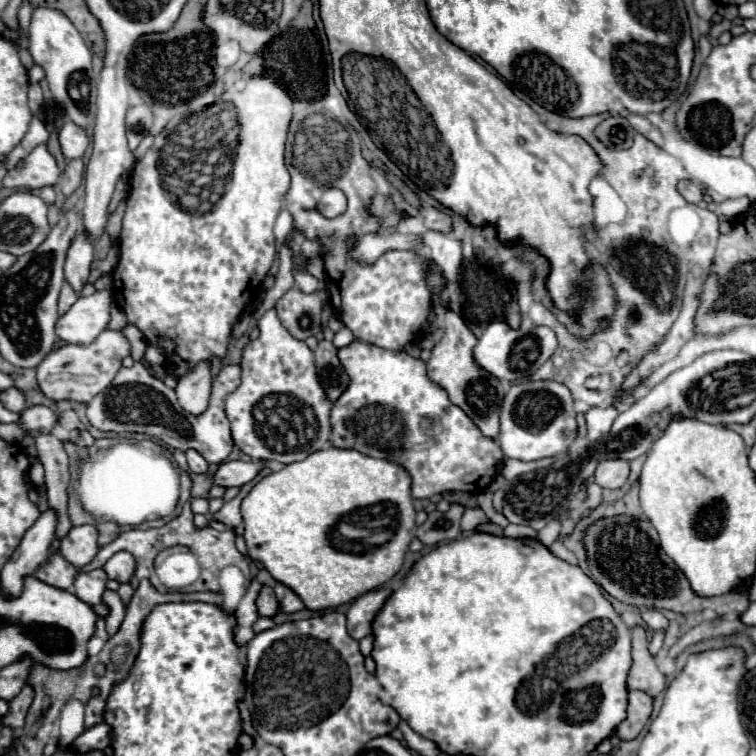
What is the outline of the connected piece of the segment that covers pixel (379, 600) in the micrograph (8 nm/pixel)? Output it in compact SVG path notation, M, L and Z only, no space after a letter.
M378 588L378 590L366 592L358 600L354 600L354 604L346 612L348 634L354 640L362 640L364 636L372 634L372 622L374 622L376 614L380 612L380 608L384 606L384 602L390 598L390 594L392 594L390 588Z

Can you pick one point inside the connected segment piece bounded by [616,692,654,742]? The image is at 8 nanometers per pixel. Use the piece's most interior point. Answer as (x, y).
(640, 706)

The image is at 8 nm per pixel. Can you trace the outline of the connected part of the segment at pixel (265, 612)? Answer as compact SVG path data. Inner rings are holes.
M264 586L258 600L256 600L256 606L258 606L258 612L260 616L274 616L280 612L280 602L276 600L274 596L274 590L270 586Z

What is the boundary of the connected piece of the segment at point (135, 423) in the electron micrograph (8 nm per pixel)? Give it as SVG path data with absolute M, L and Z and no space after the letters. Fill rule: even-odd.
M136 362L132 368L120 368L112 384L88 402L86 416L90 424L102 432L150 434L166 442L170 448L194 448L212 466L218 466L230 456L234 448L234 440L230 436L230 422L224 414L224 398L240 386L240 370L240 364L226 364L214 380L210 406L200 416L192 416L188 412L182 412L176 400L176 392L172 388L168 388L160 378L152 376L142 362Z

